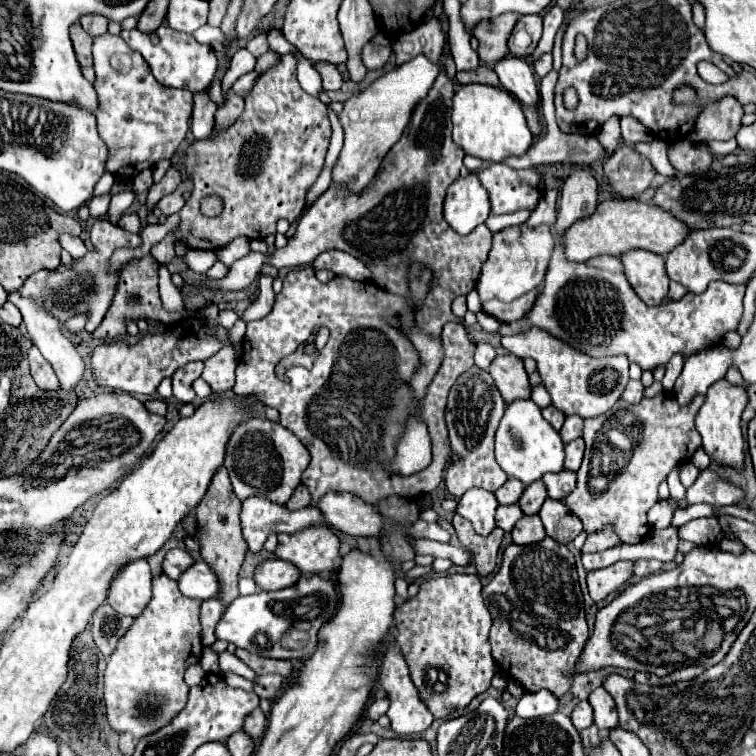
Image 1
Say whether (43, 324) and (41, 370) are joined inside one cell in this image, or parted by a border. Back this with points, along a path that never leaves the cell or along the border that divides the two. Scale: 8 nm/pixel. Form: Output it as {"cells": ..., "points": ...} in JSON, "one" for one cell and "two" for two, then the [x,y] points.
{"cells":"two","points":[[33,345],[36,345],[42,356],[52,365],[61,389]]}

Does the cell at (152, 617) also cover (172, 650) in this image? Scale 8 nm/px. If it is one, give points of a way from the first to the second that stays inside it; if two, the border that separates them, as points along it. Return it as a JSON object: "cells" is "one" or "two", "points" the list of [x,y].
{"cells":"one","points":[[175,631]]}

